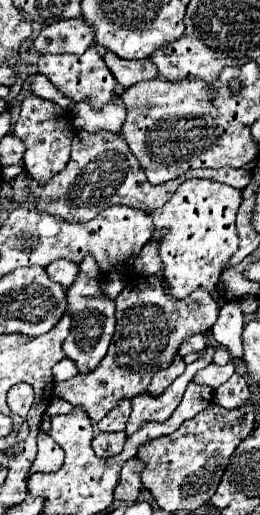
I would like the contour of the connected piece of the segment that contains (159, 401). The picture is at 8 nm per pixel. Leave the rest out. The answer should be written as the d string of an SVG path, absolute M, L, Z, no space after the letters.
M205 354L197 362L187 364L185 372L181 376L177 376L163 394L151 396L149 392L141 392L139 396L133 396L131 398L133 410L127 420L125 432L133 434L145 422L165 422L173 414L173 410L179 406L183 392L185 392L187 384L193 380L193 376L197 374L197 370L205 368L207 364L211 364L211 354Z

